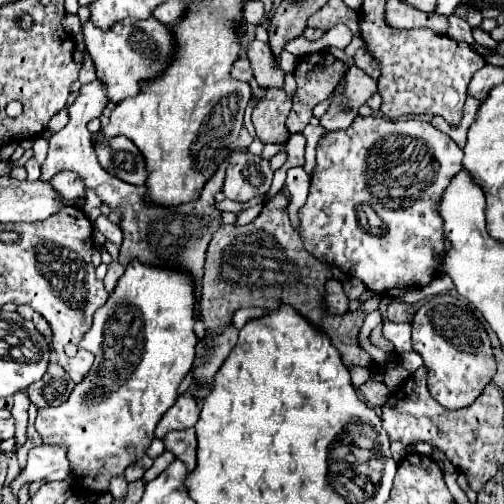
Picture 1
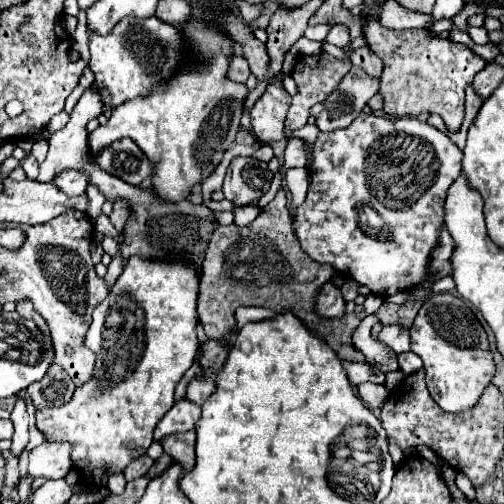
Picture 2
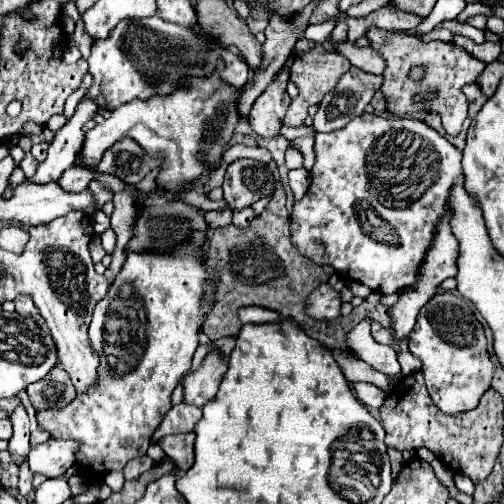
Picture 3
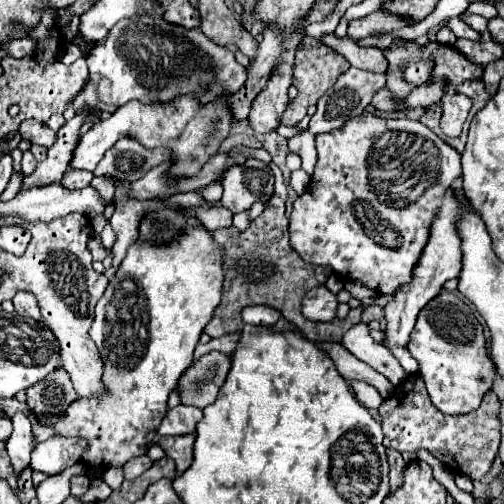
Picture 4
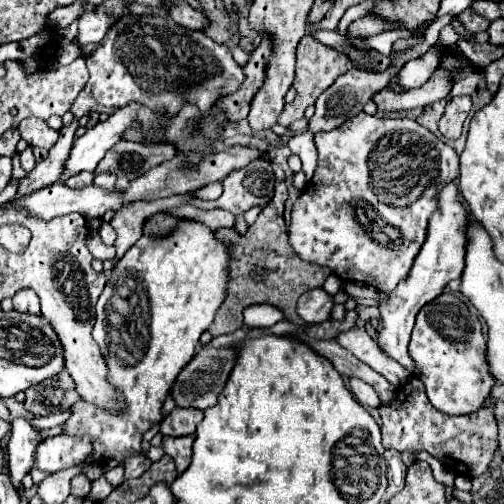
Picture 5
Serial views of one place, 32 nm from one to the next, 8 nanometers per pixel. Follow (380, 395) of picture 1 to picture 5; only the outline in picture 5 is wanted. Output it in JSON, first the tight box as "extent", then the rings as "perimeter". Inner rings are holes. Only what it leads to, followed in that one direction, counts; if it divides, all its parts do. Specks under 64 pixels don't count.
{"extent":[349,378,380,408],"perimeter":[[[350,378],[349,386],[353,396],[360,404],[371,408],[379,407],[380,401],[372,386],[358,378]]]}

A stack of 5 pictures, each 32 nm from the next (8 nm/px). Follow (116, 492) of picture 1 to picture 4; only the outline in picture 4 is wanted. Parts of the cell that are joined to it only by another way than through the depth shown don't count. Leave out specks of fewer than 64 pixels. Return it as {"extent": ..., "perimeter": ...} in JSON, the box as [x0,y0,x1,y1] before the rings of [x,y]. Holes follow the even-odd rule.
{"extent":[102,468,124,488],"perimeter":[[[106,468],[104,470],[104,474],[102,474],[102,478],[106,480],[106,484],[110,486],[110,488],[120,488],[120,484],[122,484],[122,480],[124,480],[124,476],[122,476],[122,468]]]}

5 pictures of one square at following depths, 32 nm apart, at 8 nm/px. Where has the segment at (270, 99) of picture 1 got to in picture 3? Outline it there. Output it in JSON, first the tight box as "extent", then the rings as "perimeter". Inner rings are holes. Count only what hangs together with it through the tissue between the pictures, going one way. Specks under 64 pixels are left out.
{"extent":[248,66,290,138],"perimeter":[[[286,66],[280,68],[280,72],[274,76],[272,84],[256,98],[248,122],[252,130],[264,138],[278,136],[278,130],[282,126],[282,118],[290,106],[290,96],[286,92],[290,80],[290,70]]]}

